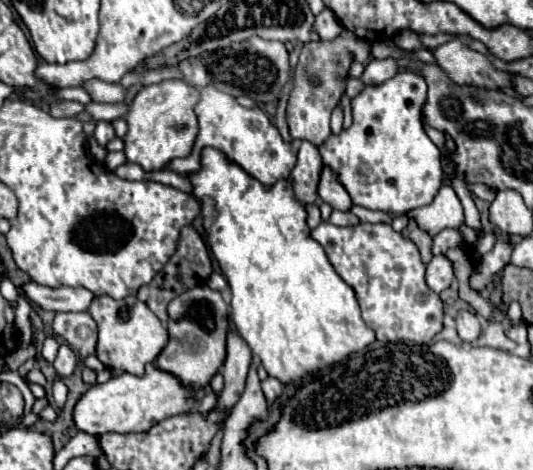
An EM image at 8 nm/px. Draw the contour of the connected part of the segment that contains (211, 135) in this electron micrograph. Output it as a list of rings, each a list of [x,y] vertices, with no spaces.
[[[206,86],[200,90],[196,116],[198,116],[200,130],[198,130],[198,138],[192,154],[188,158],[170,162],[170,168],[176,170],[178,174],[194,172],[194,168],[198,168],[198,148],[206,144],[206,146],[218,148],[220,152],[226,152],[230,160],[234,160],[236,164],[242,164],[242,168],[246,168],[246,172],[250,172],[250,176],[254,176],[256,180],[262,180],[262,184],[270,184],[270,180],[280,180],[290,176],[296,164],[298,142],[286,144],[280,132],[272,126],[272,122],[260,108],[244,108],[236,102],[234,96],[222,90],[216,90],[214,86]]]

